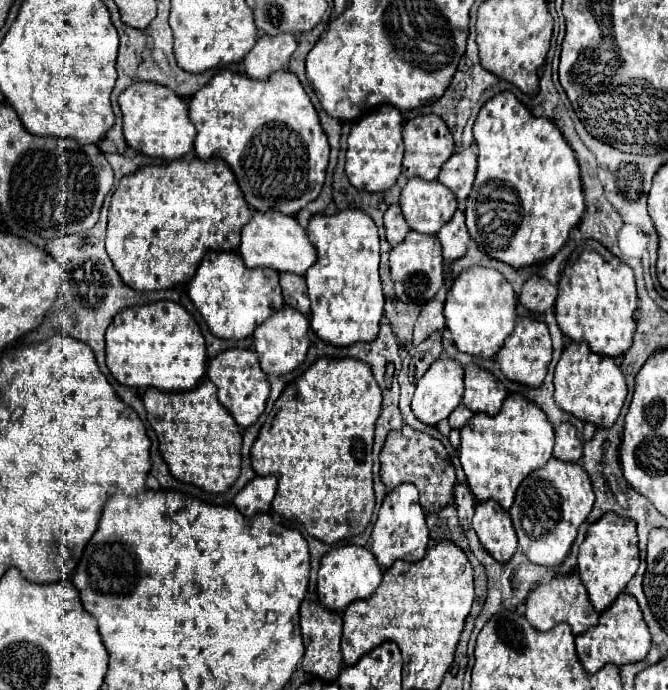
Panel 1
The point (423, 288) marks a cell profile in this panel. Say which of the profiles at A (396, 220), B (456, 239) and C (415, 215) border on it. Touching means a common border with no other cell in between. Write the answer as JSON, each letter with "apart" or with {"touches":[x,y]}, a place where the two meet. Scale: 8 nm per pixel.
{"A":{"touches":[402,240]},"B":{"touches":[441,249]},"C":{"touches":[422,232]}}

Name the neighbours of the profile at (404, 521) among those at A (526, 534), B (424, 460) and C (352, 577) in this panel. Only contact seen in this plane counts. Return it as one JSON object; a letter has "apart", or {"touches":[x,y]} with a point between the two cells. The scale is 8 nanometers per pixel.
{"A":"apart","B":{"touches":[416,489]},"C":{"touches":[375,558]}}

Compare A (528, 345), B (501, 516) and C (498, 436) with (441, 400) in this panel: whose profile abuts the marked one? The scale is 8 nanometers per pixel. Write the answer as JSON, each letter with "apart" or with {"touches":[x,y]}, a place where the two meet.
{"A":"apart","B":"apart","C":"apart"}

